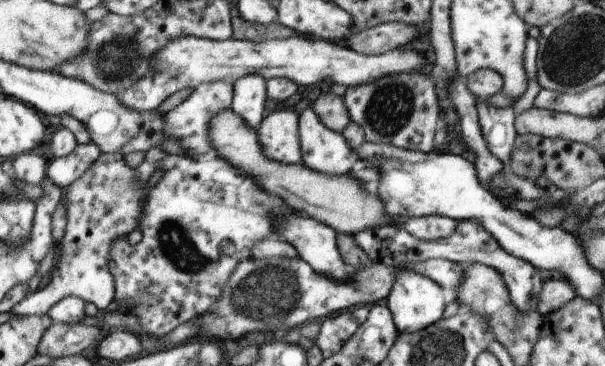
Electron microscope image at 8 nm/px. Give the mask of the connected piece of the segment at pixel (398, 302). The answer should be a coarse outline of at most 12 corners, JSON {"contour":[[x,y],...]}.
{"contour":[[397,271],[385,300],[409,335],[446,309],[438,282]]}

